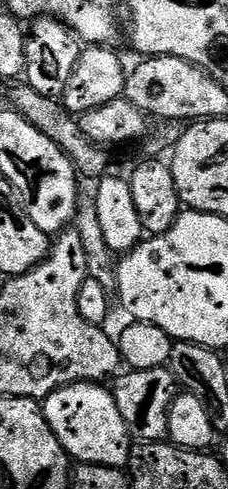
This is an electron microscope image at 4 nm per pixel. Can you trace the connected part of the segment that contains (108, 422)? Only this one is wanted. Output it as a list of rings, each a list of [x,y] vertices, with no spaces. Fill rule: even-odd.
[[[72,383],[68,387],[59,387],[54,393],[47,395],[42,400],[44,416],[62,449],[68,455],[69,460],[77,464],[93,463],[103,467],[119,467],[121,469],[129,466],[132,457],[134,440],[128,434],[126,421],[122,421],[122,413],[118,413],[116,396],[107,386],[99,383]]]

